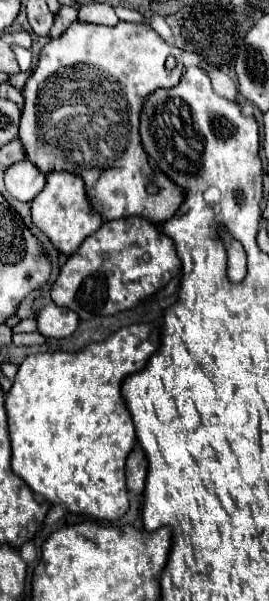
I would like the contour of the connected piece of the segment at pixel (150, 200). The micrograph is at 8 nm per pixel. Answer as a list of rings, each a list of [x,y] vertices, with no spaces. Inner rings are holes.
[[[77,21],[59,39],[51,39],[43,47],[39,63],[23,89],[25,107],[19,139],[27,157],[43,173],[69,171],[81,175],[93,207],[105,221],[139,215],[155,225],[161,225],[173,217],[185,199],[183,187],[175,185],[165,175],[163,181],[157,181],[157,171],[149,165],[139,137],[139,117],[145,99],[157,89],[175,87],[183,75],[181,65],[175,69],[165,67],[167,55],[171,55],[171,45],[167,45],[149,25],[119,21],[115,27],[105,27]],[[149,183],[157,185],[159,191],[149,193]]]

